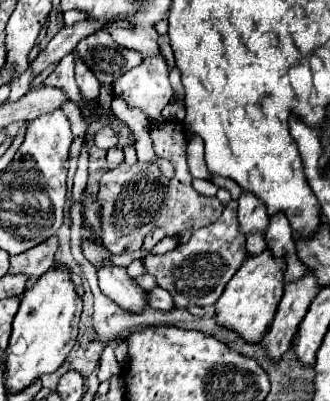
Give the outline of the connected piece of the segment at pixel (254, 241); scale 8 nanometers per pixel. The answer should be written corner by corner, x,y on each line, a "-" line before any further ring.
249,233
249,237
247,237
247,253
249,255
257,255
263,249
267,249
263,233

